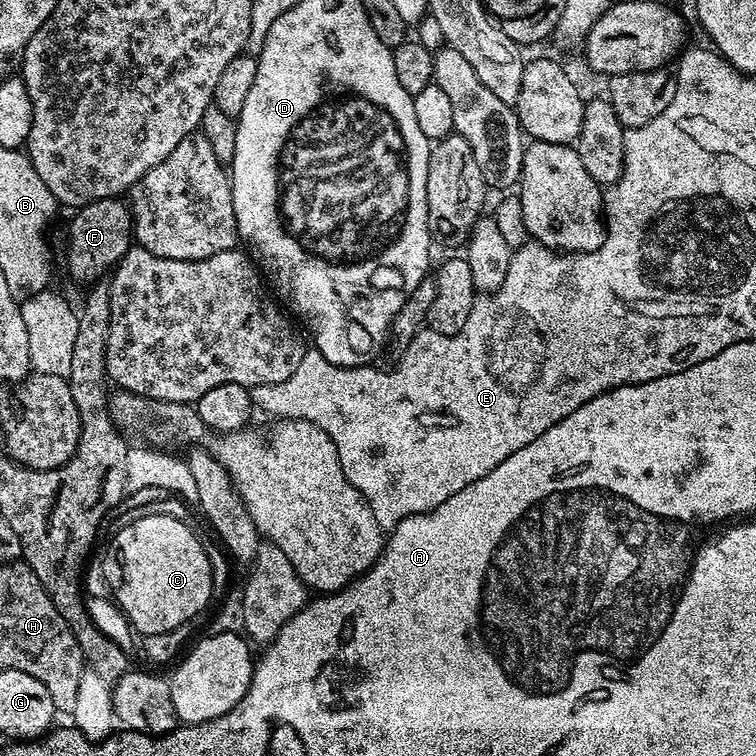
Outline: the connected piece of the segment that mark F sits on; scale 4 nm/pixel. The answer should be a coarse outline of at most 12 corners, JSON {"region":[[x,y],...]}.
{"region":[[120,198],[73,211],[68,272],[83,286],[107,277],[130,247]]}

